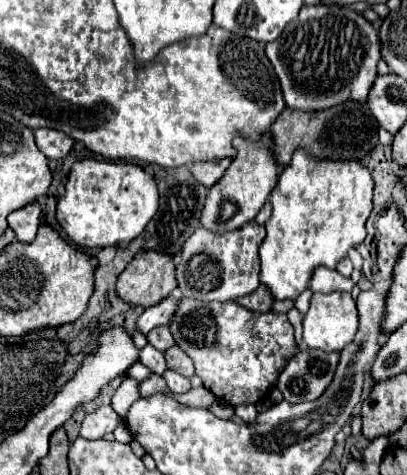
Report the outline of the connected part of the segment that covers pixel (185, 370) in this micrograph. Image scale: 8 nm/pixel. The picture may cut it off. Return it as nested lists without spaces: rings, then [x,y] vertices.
[[[169,348],[165,352],[167,356],[167,366],[187,378],[191,378],[195,374],[195,368],[193,368],[193,360],[181,350],[181,348]]]

